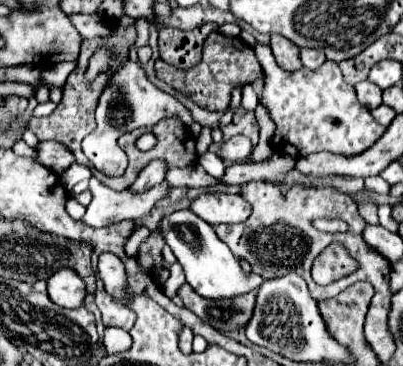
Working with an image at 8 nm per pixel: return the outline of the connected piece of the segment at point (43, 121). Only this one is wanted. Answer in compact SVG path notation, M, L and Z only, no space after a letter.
M117 24L117 28L113 30L113 36L107 40L107 38L93 38L93 40L83 40L81 42L81 54L79 54L79 64L77 68L69 74L65 86L63 86L63 100L57 104L55 112L45 116L45 118L31 118L29 122L29 130L43 142L43 140L55 140L55 142L61 142L65 144L77 158L79 164L85 164L91 168L91 164L87 162L87 156L81 152L81 140L91 134L95 130L95 106L97 106L97 100L99 100L99 94L103 92L107 80L109 80L109 72L103 72L99 74L95 80L87 80L85 78L85 70L87 70L87 64L89 64L89 56L99 50L99 48L111 48L117 52L117 48L121 48L121 56L117 58L125 58L129 54L129 48L135 44L135 28L129 26L129 28L121 28Z

